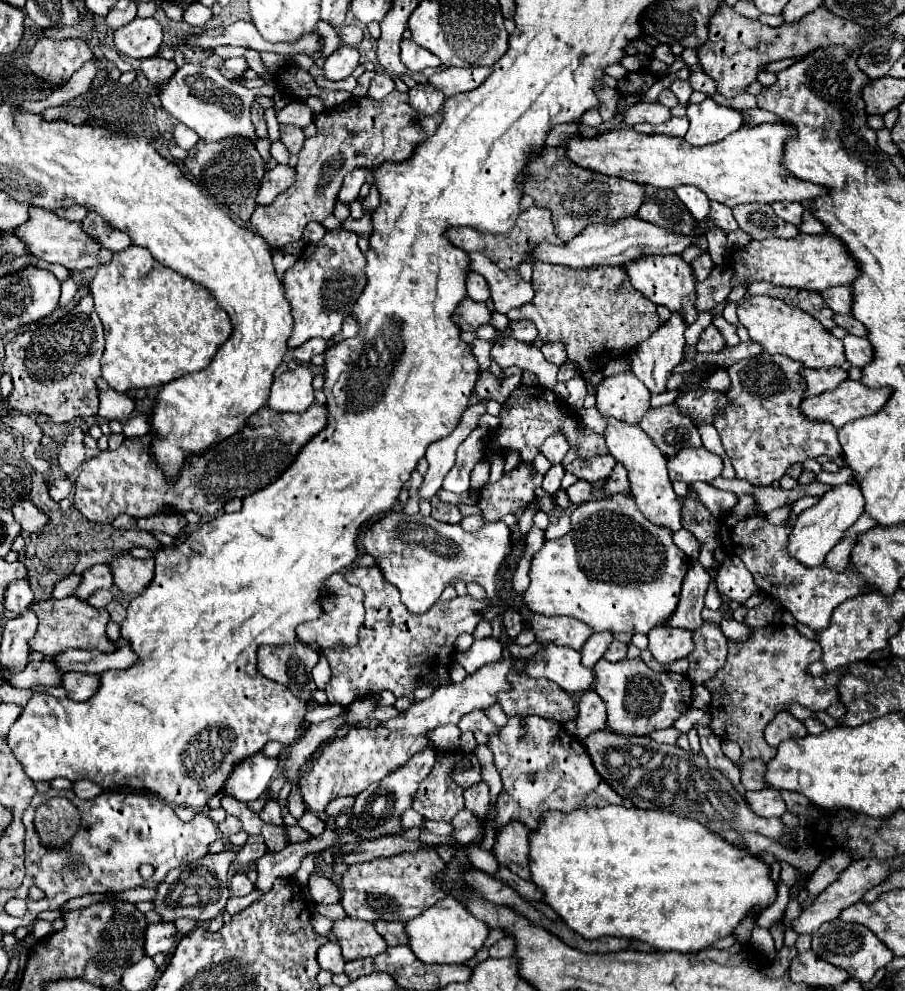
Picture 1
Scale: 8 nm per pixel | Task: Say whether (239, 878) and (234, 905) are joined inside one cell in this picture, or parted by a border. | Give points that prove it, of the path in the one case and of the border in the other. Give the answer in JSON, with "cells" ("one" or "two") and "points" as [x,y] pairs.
{"cells":"two","points":[[231,896],[245,897],[246,895],[249,895],[255,888]]}

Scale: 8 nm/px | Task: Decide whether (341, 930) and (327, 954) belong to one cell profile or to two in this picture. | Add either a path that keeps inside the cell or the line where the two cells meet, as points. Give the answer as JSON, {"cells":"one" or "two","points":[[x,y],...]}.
{"cells":"two","points":[[330,937],[334,938],[339,943],[345,961]]}

